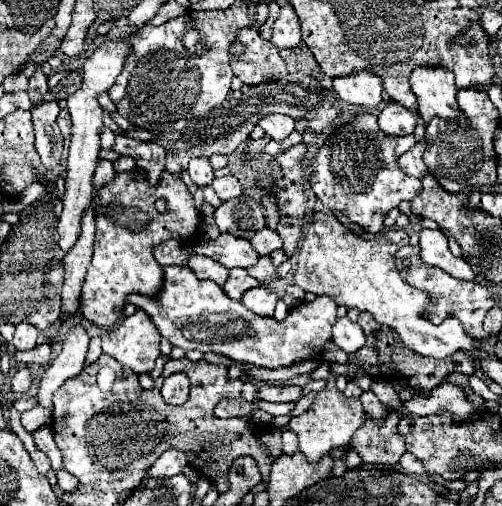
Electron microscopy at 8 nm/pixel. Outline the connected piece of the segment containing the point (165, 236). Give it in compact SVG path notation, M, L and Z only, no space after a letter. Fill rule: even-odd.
M162 171L160 181L156 187L148 183L148 179L134 179L132 173L118 173L116 181L104 189L98 205L96 205L96 243L94 243L94 255L92 263L86 273L86 281L82 287L82 313L84 317L98 325L98 327L112 327L120 319L124 319L124 307L128 303L128 295L138 293L144 297L156 297L162 291L164 285L164 267L158 265L154 259L152 251L156 245L176 239L176 241L196 241L200 231L198 231L198 221L200 221L200 211L196 209L194 197L188 191L186 183L180 179L180 175L172 175L168 171ZM158 199L166 199L166 211L160 213L156 211L154 203Z

